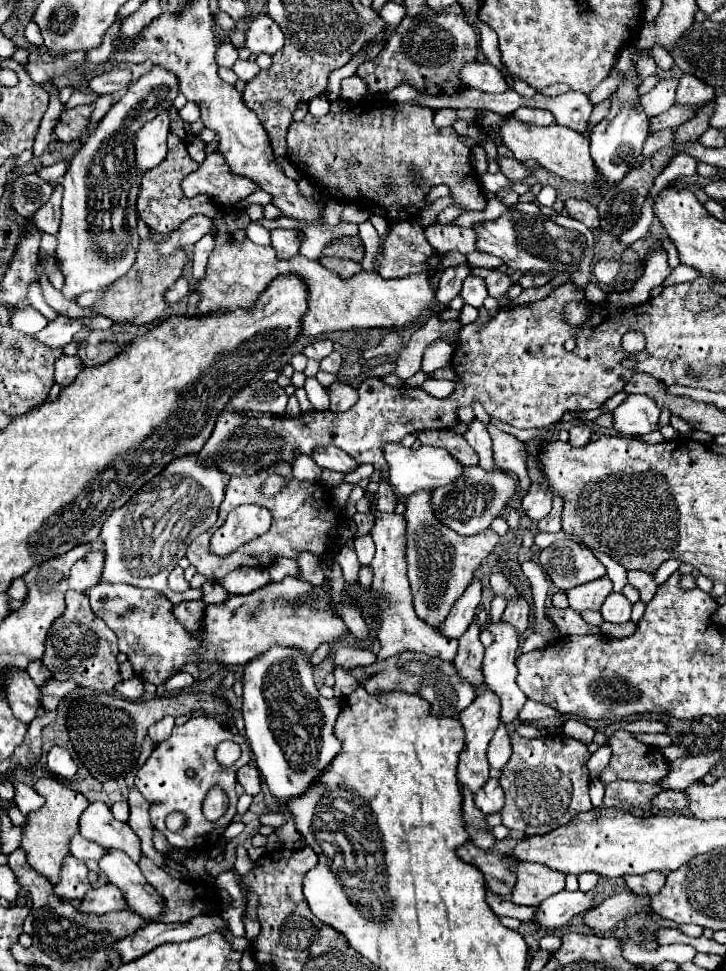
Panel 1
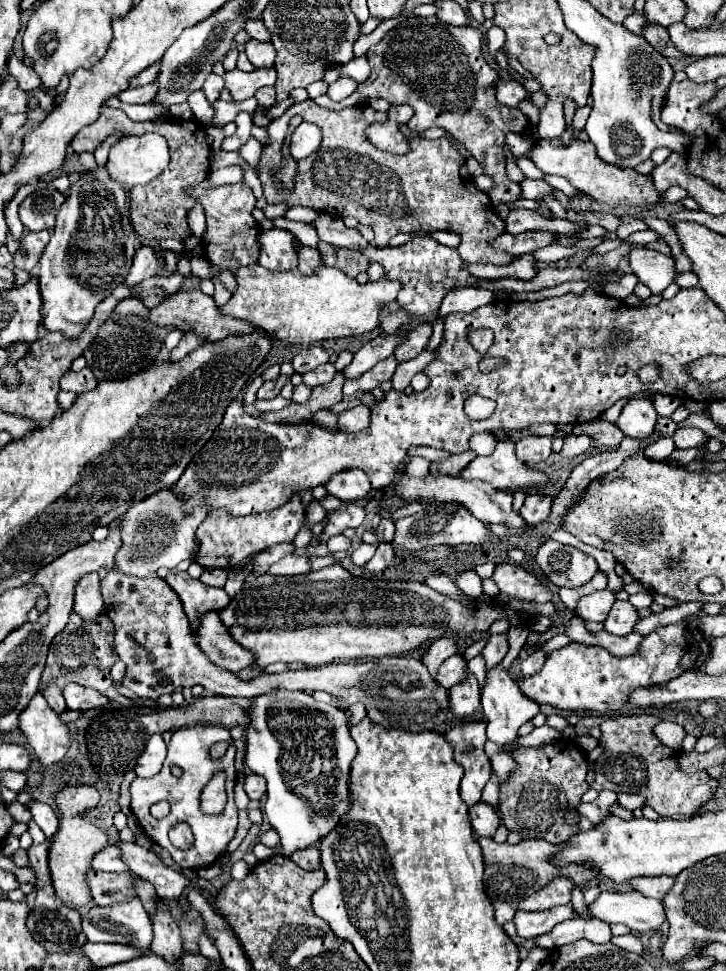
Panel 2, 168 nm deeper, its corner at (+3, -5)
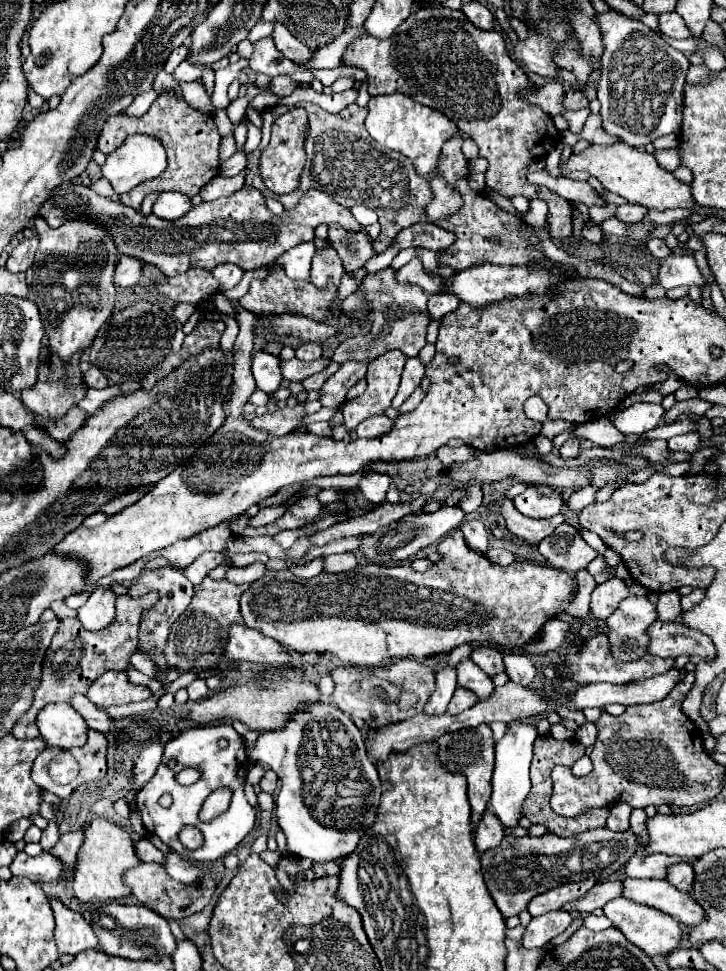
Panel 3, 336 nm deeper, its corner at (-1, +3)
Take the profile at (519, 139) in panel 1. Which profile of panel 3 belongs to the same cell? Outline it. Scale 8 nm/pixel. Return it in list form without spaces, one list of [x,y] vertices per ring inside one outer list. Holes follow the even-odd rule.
[[[616,143],[612,147],[604,145],[590,145],[586,151],[572,155],[566,165],[562,165],[564,171],[588,171],[592,177],[600,179],[600,183],[612,191],[622,195],[628,203],[638,203],[648,209],[666,211],[666,209],[692,209],[696,205],[692,197],[692,185],[678,181],[670,171],[662,169],[656,161],[656,157],[644,149],[632,149],[630,145]]]

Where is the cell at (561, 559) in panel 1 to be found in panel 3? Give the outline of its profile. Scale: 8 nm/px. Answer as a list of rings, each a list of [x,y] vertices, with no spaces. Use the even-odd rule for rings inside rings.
[[[562,523],[550,537],[540,543],[540,553],[552,563],[552,567],[576,573],[596,557],[596,551],[582,539],[574,525]]]

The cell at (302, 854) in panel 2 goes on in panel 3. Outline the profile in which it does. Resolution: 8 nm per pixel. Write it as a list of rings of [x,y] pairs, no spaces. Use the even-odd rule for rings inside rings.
[[[314,863],[314,873],[318,877],[324,877],[324,875],[340,875],[340,865],[338,863]]]

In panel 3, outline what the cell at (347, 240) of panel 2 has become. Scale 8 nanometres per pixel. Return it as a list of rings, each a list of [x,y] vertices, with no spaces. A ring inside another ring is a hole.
[[[64,183],[56,187],[56,191],[52,191],[50,201],[46,201],[38,213],[48,221],[50,227],[60,227],[64,221],[72,219],[96,221],[116,241],[116,247],[122,255],[148,261],[156,265],[166,277],[180,275],[192,267],[212,271],[222,263],[234,263],[244,271],[268,265],[290,247],[312,241],[314,229],[322,223],[338,223],[348,231],[362,229],[350,209],[338,205],[336,201],[332,201],[332,197],[328,197],[328,193],[318,189],[304,193],[294,209],[284,210],[278,217],[272,217],[266,207],[266,197],[258,189],[242,187],[230,197],[208,203],[204,201],[198,207],[192,207],[184,217],[166,221],[154,217],[154,213],[144,215],[142,211],[126,207],[120,201],[100,197],[90,187]]]

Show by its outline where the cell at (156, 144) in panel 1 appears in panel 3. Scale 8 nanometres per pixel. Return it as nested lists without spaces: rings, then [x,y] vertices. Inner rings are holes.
[[[132,135],[122,147],[108,155],[102,177],[108,179],[118,195],[128,193],[148,179],[156,179],[166,169],[166,151],[154,137]]]

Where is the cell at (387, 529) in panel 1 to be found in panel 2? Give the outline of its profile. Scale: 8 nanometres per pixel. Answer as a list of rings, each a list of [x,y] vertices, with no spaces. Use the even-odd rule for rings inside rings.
[[[452,655],[448,657],[448,661],[444,661],[444,665],[440,665],[440,669],[436,671],[436,681],[450,689],[452,685],[460,683],[464,679],[464,659],[460,655]]]

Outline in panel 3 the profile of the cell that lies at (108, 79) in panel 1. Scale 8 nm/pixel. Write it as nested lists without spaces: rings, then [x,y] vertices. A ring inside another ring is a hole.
[[[182,45],[182,47],[178,47],[178,49],[174,49],[172,51],[172,55],[168,57],[168,61],[166,61],[166,65],[164,65],[164,69],[166,69],[166,73],[174,73],[174,69],[188,57],[188,53],[190,53],[190,49],[186,47],[186,45]]]

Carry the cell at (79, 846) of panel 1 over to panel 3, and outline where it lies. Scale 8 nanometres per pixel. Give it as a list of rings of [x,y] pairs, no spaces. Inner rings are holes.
[[[148,839],[136,841],[136,851],[138,851],[138,857],[142,861],[154,861],[154,863],[164,863],[166,861],[166,853],[156,849]]]

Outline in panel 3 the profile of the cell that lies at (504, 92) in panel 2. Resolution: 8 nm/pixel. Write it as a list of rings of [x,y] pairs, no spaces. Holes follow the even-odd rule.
[[[554,81],[554,83],[546,83],[542,89],[536,89],[536,93],[528,91],[524,97],[528,101],[532,101],[534,105],[540,105],[542,111],[548,113],[550,117],[556,117],[556,115],[568,111],[564,107],[564,95],[566,95],[566,91],[564,91],[562,83]]]

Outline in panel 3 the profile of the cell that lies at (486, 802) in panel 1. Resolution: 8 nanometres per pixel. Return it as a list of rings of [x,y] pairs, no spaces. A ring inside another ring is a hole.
[[[486,811],[484,813],[484,819],[480,821],[478,829],[474,831],[474,845],[476,845],[476,851],[478,853],[484,853],[496,845],[500,845],[504,837],[504,827],[500,825],[500,821],[496,821],[496,817]]]

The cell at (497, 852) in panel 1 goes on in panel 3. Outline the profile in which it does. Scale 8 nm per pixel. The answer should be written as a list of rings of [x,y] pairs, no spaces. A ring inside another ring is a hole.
[[[598,827],[576,837],[556,837],[554,833],[544,837],[506,835],[498,847],[482,855],[482,875],[500,913],[504,917],[512,917],[524,911],[530,899],[558,885],[582,879],[604,881],[626,865],[626,861],[636,853],[636,847],[638,837],[630,829],[610,831],[608,827]]]

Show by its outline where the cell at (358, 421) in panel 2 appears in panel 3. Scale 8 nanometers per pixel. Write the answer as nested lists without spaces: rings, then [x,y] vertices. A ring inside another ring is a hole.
[[[374,415],[374,417],[368,417],[366,421],[362,421],[358,427],[356,427],[356,437],[360,439],[376,439],[384,433],[388,433],[388,429],[392,429],[394,421],[388,419],[386,415]]]

